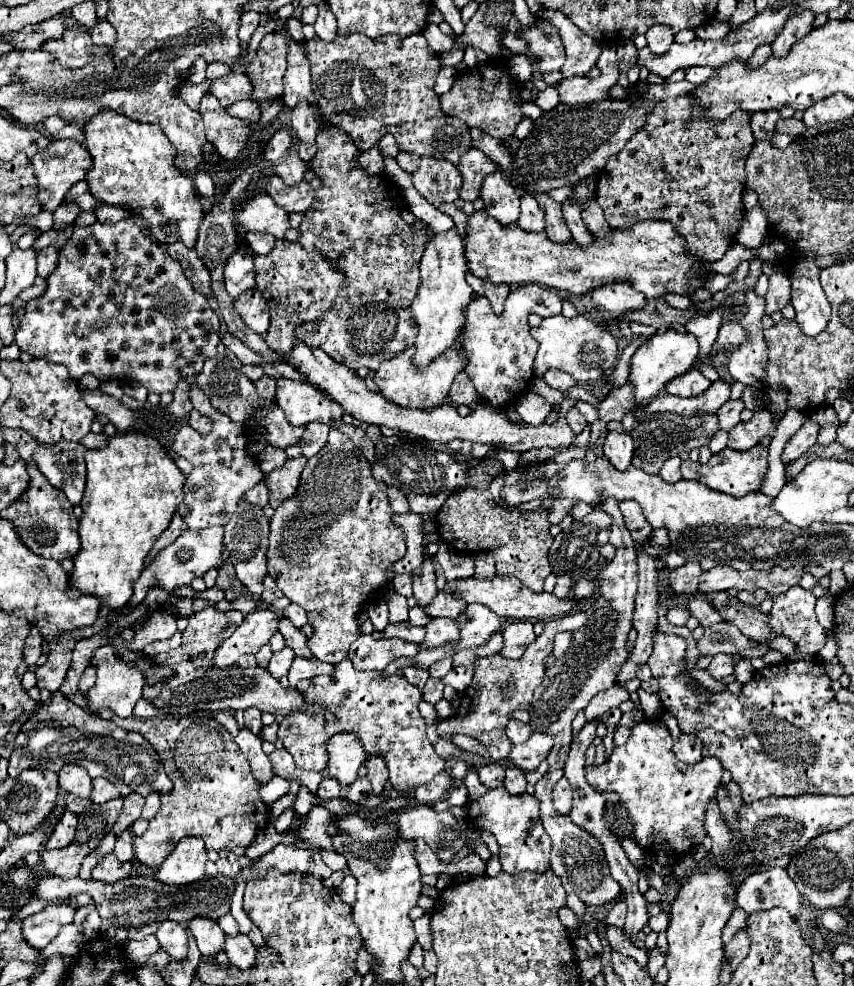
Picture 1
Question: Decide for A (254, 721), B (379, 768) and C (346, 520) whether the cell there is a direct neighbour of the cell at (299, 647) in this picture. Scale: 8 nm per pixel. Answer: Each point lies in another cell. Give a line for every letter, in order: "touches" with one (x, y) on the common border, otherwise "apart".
A: apart
B: apart
C: touches (308, 647)

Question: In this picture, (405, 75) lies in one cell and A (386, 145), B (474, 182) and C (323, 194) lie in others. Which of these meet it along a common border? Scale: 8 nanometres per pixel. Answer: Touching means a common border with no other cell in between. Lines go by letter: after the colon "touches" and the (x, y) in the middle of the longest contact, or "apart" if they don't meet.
A: touches (394, 140)
B: touches (463, 154)
C: touches (347, 133)

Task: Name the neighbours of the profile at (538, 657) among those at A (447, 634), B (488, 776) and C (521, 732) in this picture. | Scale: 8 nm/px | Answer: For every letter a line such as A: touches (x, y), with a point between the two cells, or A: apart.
A: apart
B: touches (495, 761)
C: touches (505, 732)

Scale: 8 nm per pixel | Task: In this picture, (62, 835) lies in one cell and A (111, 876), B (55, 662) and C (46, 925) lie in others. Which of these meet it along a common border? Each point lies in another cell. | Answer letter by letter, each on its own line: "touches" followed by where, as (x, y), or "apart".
A: apart
B: apart
C: apart

